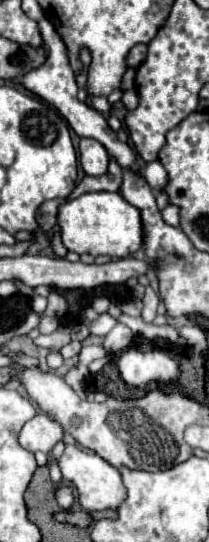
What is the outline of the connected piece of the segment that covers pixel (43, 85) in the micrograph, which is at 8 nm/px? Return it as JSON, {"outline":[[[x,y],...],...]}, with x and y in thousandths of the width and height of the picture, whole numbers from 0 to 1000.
{"outline":[[[225,31],[187,35],[182,52],[196,61],[206,77],[225,90],[234,90],[234,109],[215,113],[206,127],[167,127],[167,135],[129,135],[129,142],[100,142],[91,149],[139,164],[158,168],[167,175],[187,175],[196,183],[234,186],[244,194],[263,194],[282,201],[282,208],[330,223],[330,231],[349,234],[349,242],[378,249],[378,253],[435,253],[435,256],[464,256],[512,279],[522,286],[589,308],[589,312],[627,312],[646,319],[665,319],[665,304],[656,304],[656,282],[589,260],[560,256],[560,245],[522,234],[512,227],[512,216],[493,208],[474,208],[464,201],[445,201],[435,194],[416,190],[388,190],[368,183],[368,149],[359,149],[359,138],[330,124],[330,113],[321,113],[321,94],[311,94],[311,83],[301,83],[301,72],[282,68],[282,61],[263,57],[263,50],[244,46],[244,39],[225,39]]]}

